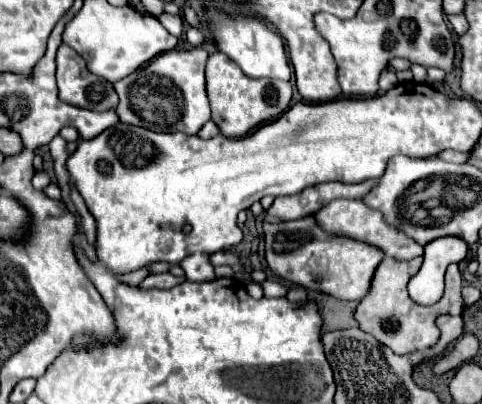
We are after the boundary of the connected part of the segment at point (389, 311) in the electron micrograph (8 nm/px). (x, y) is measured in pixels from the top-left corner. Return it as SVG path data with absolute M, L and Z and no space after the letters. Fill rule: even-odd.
M384 257L372 277L368 295L358 303L356 313L354 313L354 317L360 323L360 329L364 333L370 333L382 345L394 349L394 353L398 353L398 355L408 355L414 351L434 347L440 337L440 331L434 325L434 319L442 313L462 313L462 309L466 307L464 299L462 299L462 273L460 273L458 265L448 267L446 289L444 289L444 295L440 301L436 301L434 305L426 305L426 307L414 303L408 297L406 285L418 273L420 263L422 263L422 257L416 257L412 261L396 261L396 259Z

